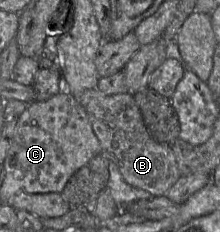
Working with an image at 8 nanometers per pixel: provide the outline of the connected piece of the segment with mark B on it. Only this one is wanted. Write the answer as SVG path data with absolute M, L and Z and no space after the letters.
M95 88L86 90L77 99L100 142L101 154L117 165L125 182L153 196L166 195L181 176L176 158L170 146L151 137L134 96L128 92L106 95Z

